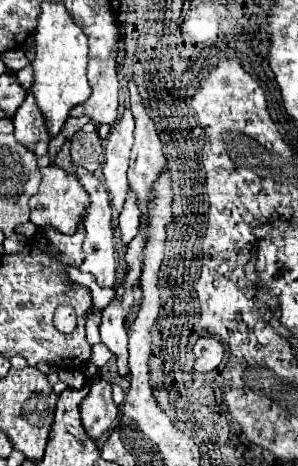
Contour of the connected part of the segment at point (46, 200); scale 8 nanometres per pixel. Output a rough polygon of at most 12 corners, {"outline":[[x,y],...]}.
{"outline":[[55,164],[29,200],[31,222],[77,232],[89,196]]}

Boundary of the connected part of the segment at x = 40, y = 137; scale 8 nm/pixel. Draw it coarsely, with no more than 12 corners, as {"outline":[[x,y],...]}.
{"outline":[[27,94],[13,118],[13,136],[35,156],[47,154],[49,136]]}

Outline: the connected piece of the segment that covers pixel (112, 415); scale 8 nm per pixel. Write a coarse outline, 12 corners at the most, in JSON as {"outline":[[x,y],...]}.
{"outline":[[95,380],[79,406],[85,432],[99,440],[119,408],[111,384]]}

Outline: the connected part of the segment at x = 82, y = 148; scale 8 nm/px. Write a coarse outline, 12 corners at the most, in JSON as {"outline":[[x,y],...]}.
{"outline":[[93,122],[71,138],[75,166],[95,172],[103,162]]}

